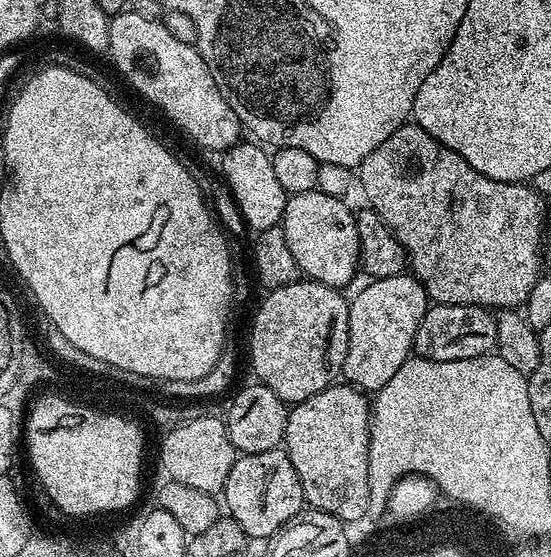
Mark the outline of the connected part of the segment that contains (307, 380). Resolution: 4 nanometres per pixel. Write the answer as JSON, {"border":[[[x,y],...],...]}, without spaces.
{"border":[[[308,277],[291,285],[274,287],[257,307],[253,315],[253,328],[249,331],[249,363],[257,374],[256,382],[271,389],[286,405],[302,403],[315,393],[334,386],[345,369],[347,341],[349,340],[349,304],[336,287],[328,287]]]}

